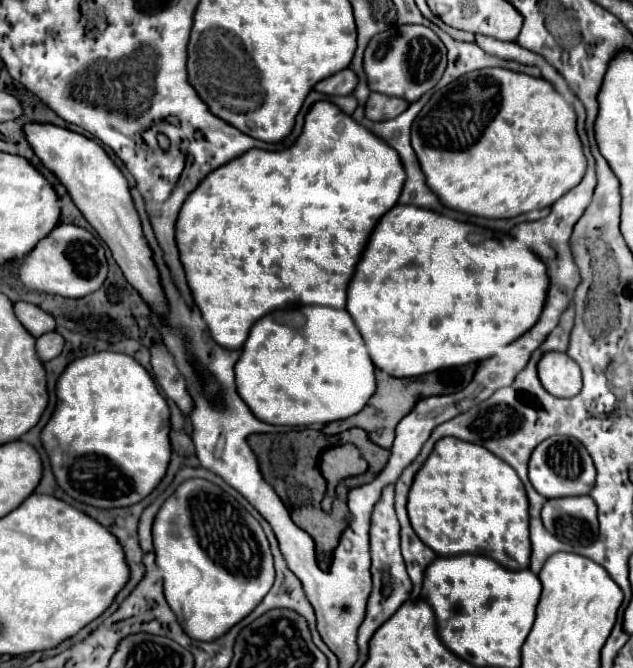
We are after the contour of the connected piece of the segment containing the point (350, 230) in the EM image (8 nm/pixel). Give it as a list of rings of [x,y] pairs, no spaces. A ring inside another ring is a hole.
[[[318,101],[312,105],[310,113],[306,115],[304,131],[296,145],[281,151],[253,148],[250,149],[250,153],[244,153],[242,157],[236,157],[234,161],[230,161],[230,165],[224,165],[222,169],[216,169],[214,173],[210,173],[210,177],[206,177],[206,181],[198,185],[198,189],[190,195],[190,201],[186,201],[186,205],[182,207],[182,213],[178,217],[176,237],[178,237],[178,249],[186,269],[188,285],[192,289],[196,305],[202,311],[204,321],[208,323],[208,329],[214,341],[218,341],[218,345],[226,345],[226,349],[240,349],[250,333],[250,327],[260,317],[284,305],[326,305],[334,309],[346,307],[346,289],[364,253],[364,247],[376,223],[380,221],[380,217],[398,203],[404,181],[406,181],[406,171],[402,167],[400,155],[396,153],[396,149],[390,149],[390,145],[384,139],[376,137],[372,131],[368,131],[364,125],[354,121],[350,115],[346,115],[338,105],[330,101]]]

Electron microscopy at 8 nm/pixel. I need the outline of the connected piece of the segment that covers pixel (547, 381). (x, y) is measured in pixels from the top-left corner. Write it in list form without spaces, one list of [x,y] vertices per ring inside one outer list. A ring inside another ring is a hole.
[[[550,351],[540,359],[538,377],[542,387],[554,397],[574,397],[582,389],[578,363],[560,351]]]

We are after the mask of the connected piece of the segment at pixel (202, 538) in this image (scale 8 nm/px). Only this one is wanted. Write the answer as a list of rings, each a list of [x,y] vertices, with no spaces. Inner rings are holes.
[[[188,479],[188,481],[184,481],[184,483],[176,489],[176,493],[174,493],[174,495],[162,505],[162,509],[158,511],[156,521],[154,521],[152,535],[154,535],[156,563],[158,563],[158,567],[162,569],[162,577],[164,577],[164,595],[166,595],[166,601],[168,601],[168,605],[170,605],[170,609],[174,611],[174,615],[176,615],[180,627],[184,629],[184,633],[186,633],[188,637],[196,639],[196,641],[214,641],[214,639],[226,635],[236,623],[240,623],[244,617],[248,617],[248,615],[254,611],[254,607],[266,597],[266,593],[268,593],[270,587],[274,585],[274,563],[272,563],[272,553],[270,553],[270,545],[268,545],[268,539],[266,539],[266,535],[264,535],[260,523],[258,523],[252,515],[248,515],[248,511],[246,511],[232,495],[224,493],[218,485],[214,485],[214,483],[210,483],[210,481],[204,481],[204,479]],[[172,523],[178,525],[178,531],[180,531],[178,537],[174,537],[174,535],[170,533]]]

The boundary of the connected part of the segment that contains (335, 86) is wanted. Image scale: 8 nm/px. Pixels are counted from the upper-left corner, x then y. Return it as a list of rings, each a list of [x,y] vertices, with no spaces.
[[[342,69],[336,75],[320,81],[314,89],[326,95],[350,95],[358,85],[358,75],[352,69]]]

